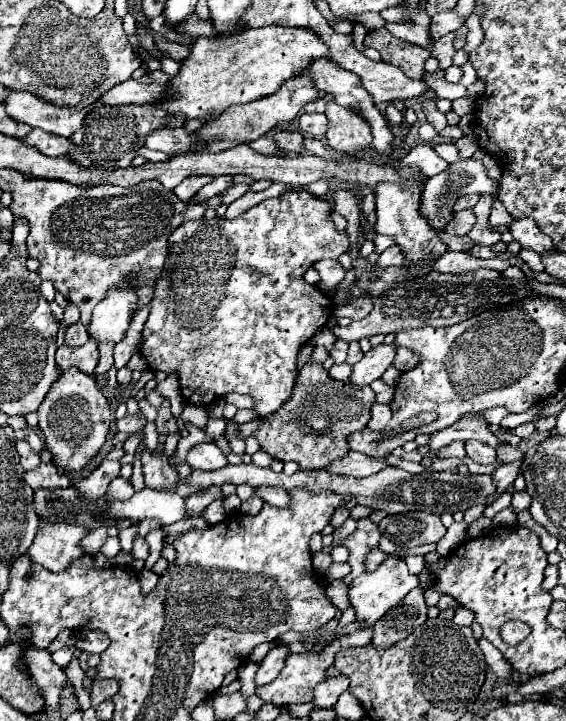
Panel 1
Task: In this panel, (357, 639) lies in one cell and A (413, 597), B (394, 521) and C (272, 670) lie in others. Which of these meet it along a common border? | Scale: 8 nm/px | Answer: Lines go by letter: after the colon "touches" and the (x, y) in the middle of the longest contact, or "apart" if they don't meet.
A: touches (372, 636)
B: apart
C: touches (278, 672)

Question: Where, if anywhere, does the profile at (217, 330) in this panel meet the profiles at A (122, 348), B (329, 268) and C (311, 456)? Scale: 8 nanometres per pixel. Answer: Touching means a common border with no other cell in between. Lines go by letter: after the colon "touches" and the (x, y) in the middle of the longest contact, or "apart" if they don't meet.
A: touches (143, 326)
B: touches (324, 258)
C: touches (288, 398)

